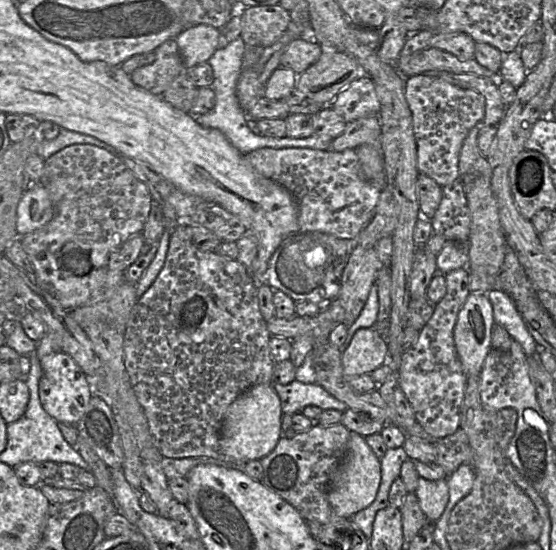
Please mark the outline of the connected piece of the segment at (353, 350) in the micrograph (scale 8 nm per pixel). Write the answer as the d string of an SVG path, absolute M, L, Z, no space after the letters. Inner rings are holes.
M374 327L357 330L341 354L343 373L346 378L371 374L388 360L386 338Z

